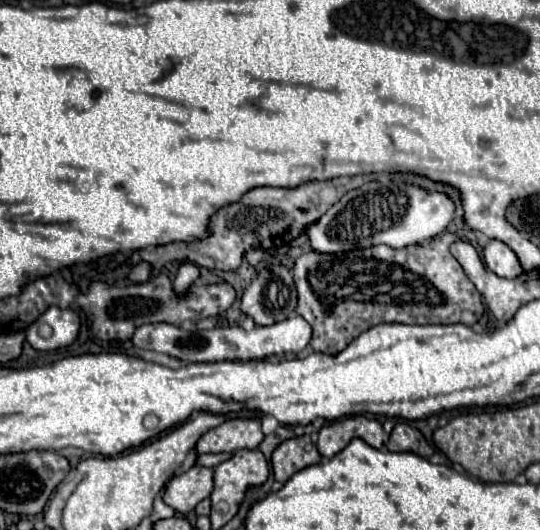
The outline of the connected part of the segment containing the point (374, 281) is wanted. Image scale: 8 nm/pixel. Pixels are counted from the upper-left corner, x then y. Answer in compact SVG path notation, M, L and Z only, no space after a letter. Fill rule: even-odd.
M430 239L402 251L376 245L346 257L308 251L296 259L292 277L298 289L296 313L312 327L310 347L326 355L344 351L352 339L380 323L462 323L472 327L484 313L482 295L466 279L444 239Z

